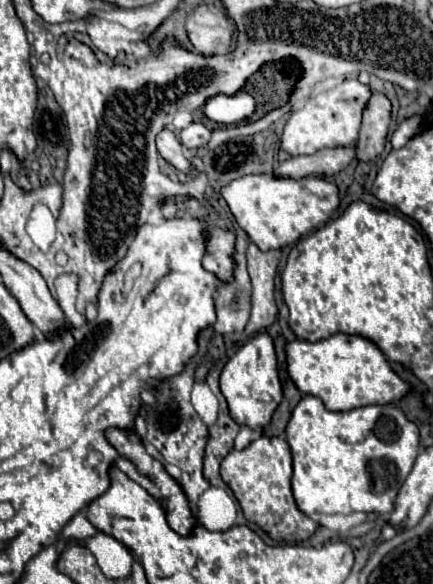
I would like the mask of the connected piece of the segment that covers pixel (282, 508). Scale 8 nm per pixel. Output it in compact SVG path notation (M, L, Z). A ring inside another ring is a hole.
M261 436L243 450L233 448L221 462L221 478L239 500L245 518L259 524L273 540L301 542L307 540L319 524L297 508L291 492L291 474L291 448L283 436Z

